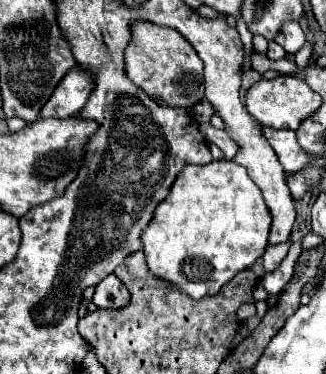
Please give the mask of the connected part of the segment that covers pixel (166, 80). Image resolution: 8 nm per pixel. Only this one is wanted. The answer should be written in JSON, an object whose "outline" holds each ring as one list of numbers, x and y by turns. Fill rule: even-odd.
{"outline":[[137,20,131,28,133,38,125,50,125,70,129,80,161,106,195,106,203,98,203,64,195,48,179,32,167,26]]}

